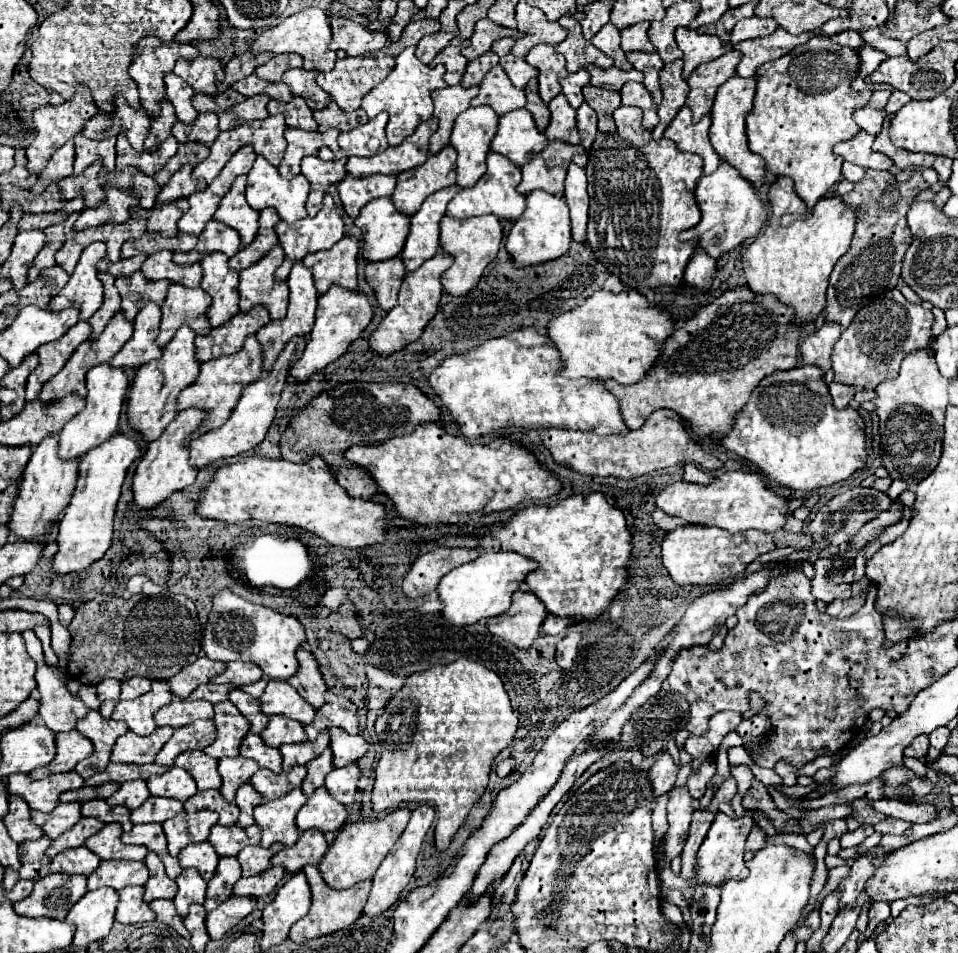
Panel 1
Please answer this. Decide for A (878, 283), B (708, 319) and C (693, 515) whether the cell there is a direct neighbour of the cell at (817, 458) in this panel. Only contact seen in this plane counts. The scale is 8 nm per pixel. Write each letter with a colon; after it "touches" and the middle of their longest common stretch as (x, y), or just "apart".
A: apart
B: touches (749, 398)
C: touches (764, 476)

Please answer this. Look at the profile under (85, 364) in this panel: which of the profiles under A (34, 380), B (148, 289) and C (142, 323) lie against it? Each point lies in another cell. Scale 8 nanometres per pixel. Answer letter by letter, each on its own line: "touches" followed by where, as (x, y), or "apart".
A: touches (62, 367)
B: touches (125, 317)
C: touches (124, 343)

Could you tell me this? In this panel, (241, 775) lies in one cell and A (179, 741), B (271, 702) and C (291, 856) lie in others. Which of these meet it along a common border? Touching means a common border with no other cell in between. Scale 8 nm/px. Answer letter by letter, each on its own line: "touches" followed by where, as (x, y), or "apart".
A: apart
B: apart
C: apart

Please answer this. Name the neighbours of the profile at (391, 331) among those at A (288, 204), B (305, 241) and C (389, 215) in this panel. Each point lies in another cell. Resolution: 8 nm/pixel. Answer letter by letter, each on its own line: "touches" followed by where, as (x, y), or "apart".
A: apart
B: apart
C: apart

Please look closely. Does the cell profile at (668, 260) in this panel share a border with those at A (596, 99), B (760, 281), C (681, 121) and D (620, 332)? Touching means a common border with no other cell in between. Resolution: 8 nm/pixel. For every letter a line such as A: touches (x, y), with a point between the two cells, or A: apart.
A: touches (613, 121)
B: apart
C: touches (686, 152)
D: touches (636, 290)

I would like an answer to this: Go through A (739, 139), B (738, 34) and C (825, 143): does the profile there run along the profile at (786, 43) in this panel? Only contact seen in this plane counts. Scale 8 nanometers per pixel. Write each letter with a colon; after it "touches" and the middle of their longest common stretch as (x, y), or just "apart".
A: touches (744, 77)
B: touches (755, 37)
C: touches (782, 55)

